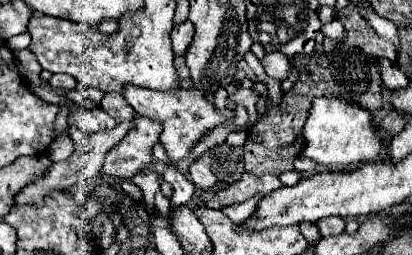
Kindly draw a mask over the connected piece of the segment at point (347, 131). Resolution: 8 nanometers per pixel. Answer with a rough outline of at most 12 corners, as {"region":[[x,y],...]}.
{"region":[[316,98],[302,156],[358,168],[380,152],[372,116]]}

